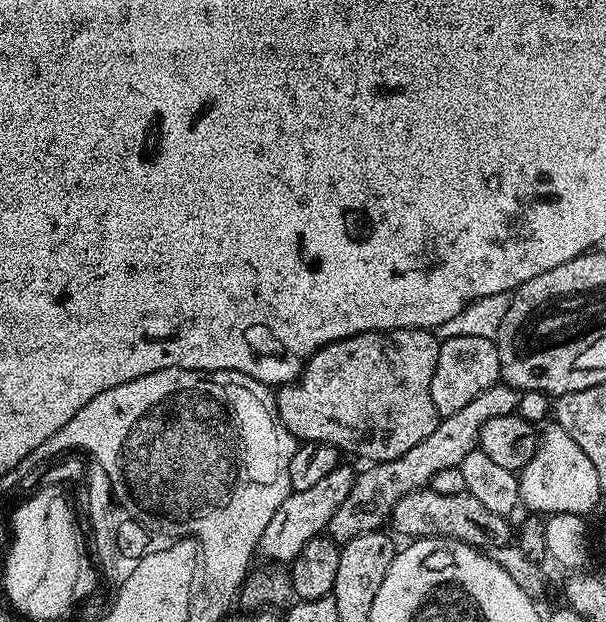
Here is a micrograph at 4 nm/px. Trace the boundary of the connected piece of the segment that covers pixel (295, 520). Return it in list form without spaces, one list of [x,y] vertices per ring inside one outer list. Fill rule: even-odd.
[[[341,464],[334,468],[334,472],[330,472],[330,476],[325,476],[319,484],[314,484],[314,488],[293,490],[288,494],[286,500],[282,500],[278,512],[274,512],[270,524],[266,524],[266,532],[262,532],[259,557],[270,562],[291,564],[298,552],[302,552],[302,548],[310,544],[310,540],[321,537],[327,531],[334,512],[342,504],[342,500],[350,496],[356,483],[356,475],[355,469],[351,470],[347,464]]]

